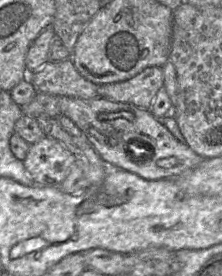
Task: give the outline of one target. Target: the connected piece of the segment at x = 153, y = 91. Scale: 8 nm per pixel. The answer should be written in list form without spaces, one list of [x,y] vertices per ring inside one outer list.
[[[151,66],[134,77],[115,83],[99,84],[98,97],[150,109],[158,92],[164,85],[162,67]]]

